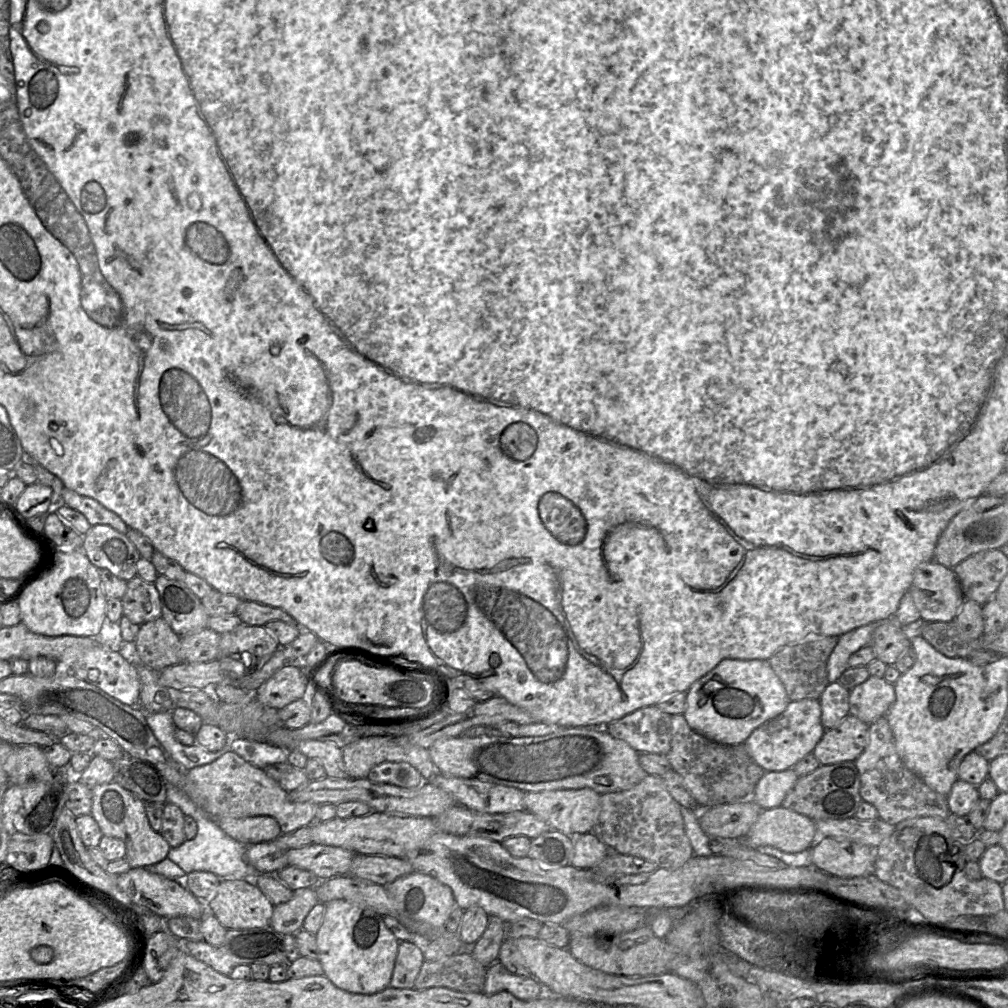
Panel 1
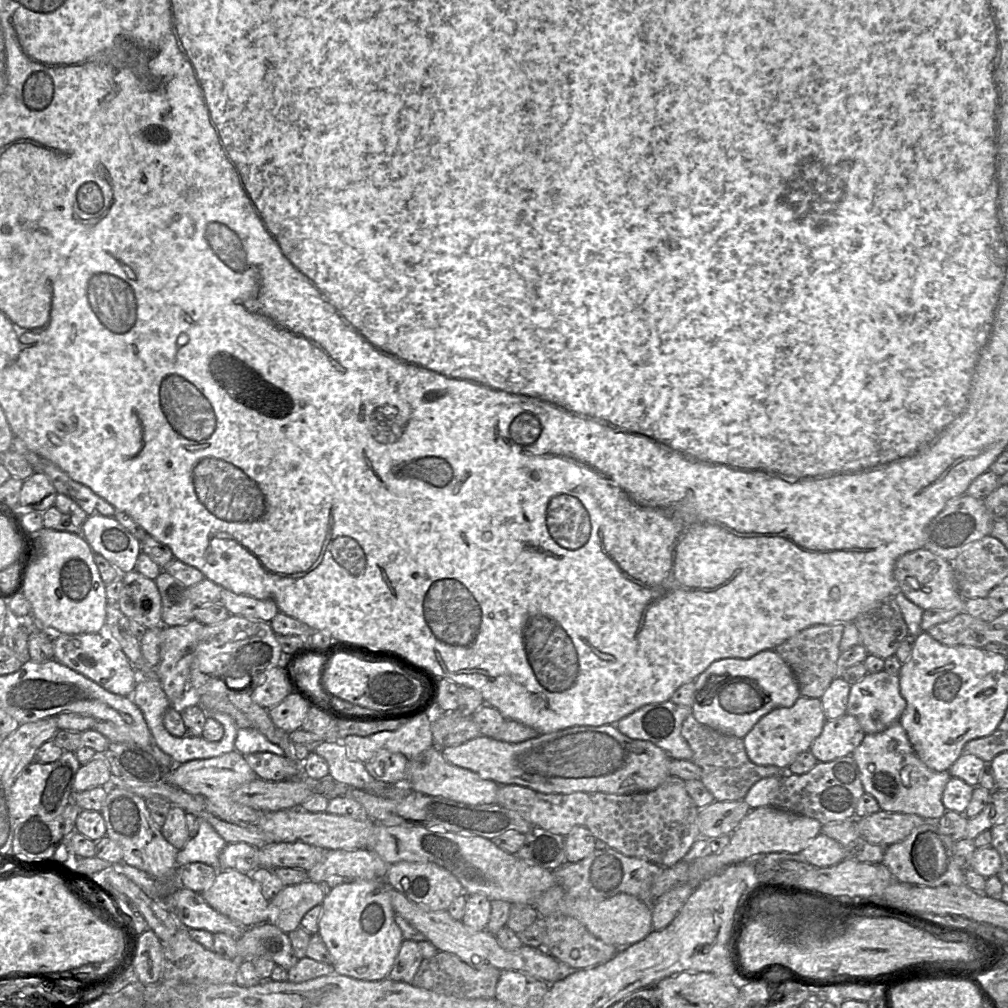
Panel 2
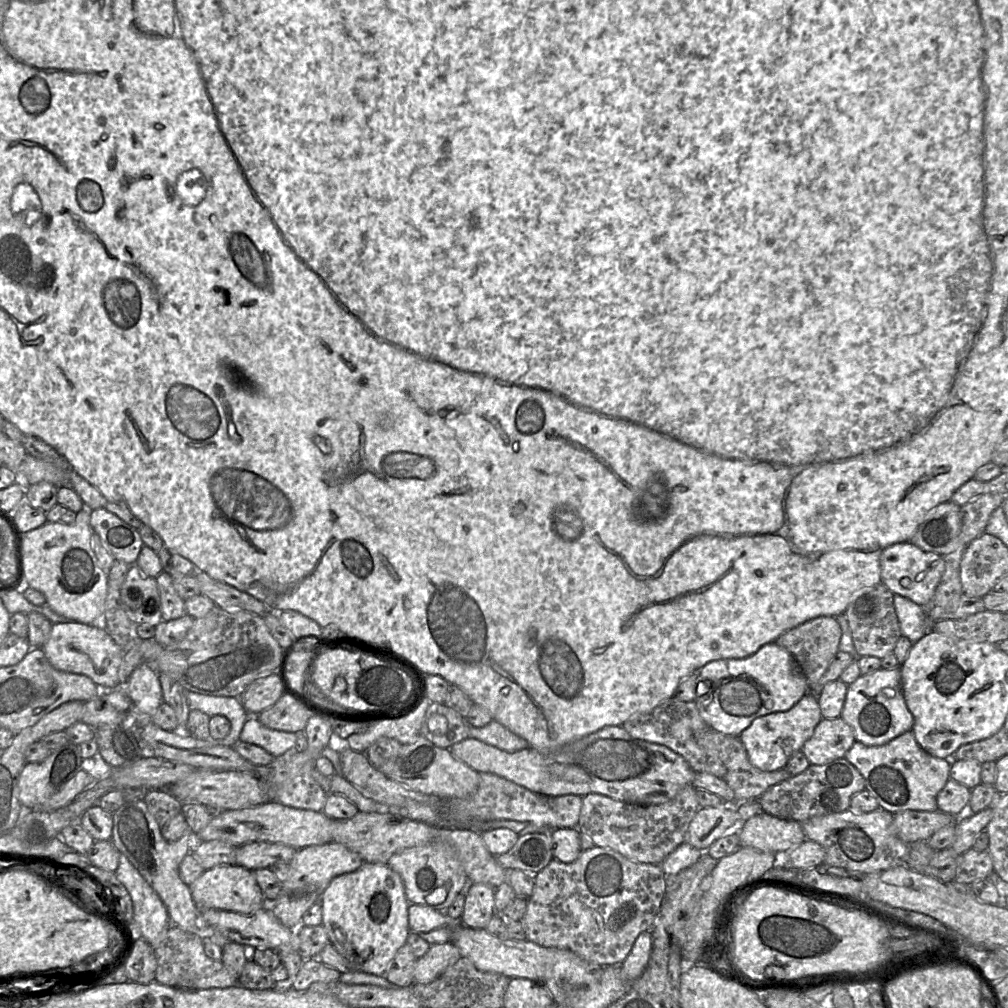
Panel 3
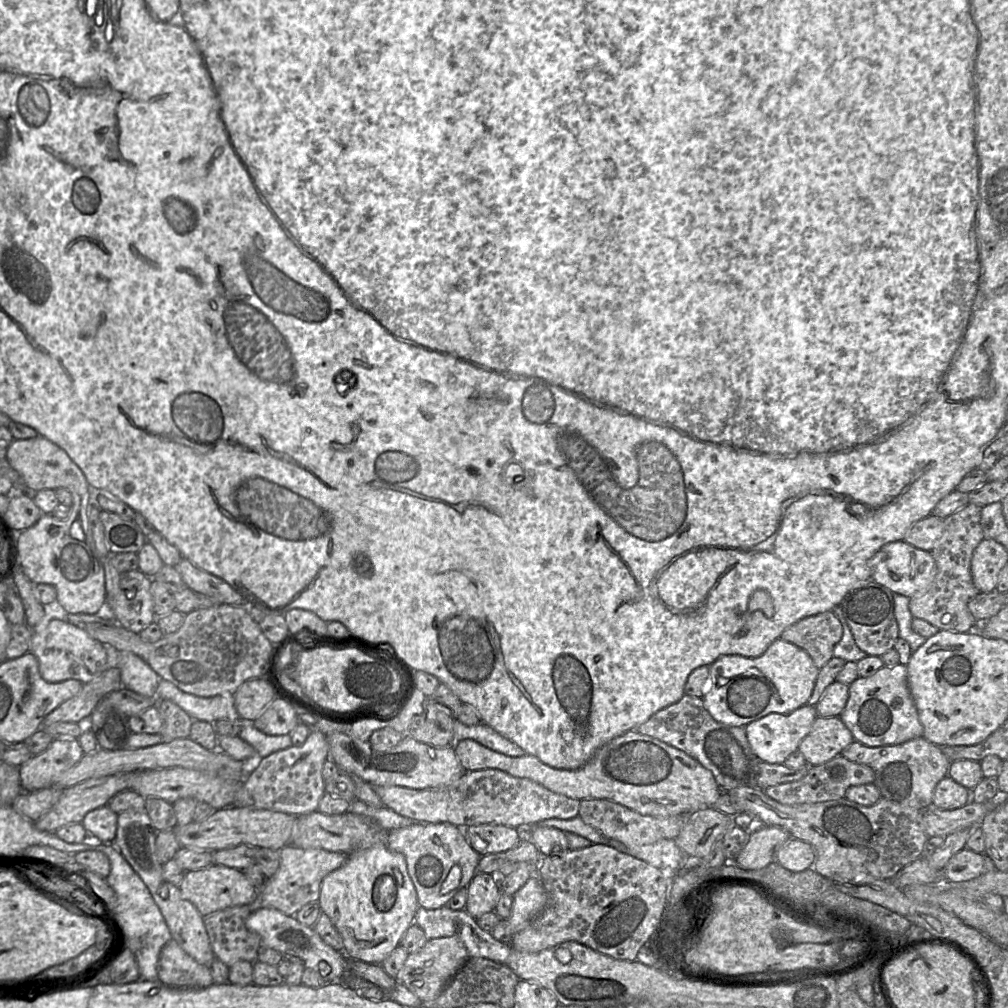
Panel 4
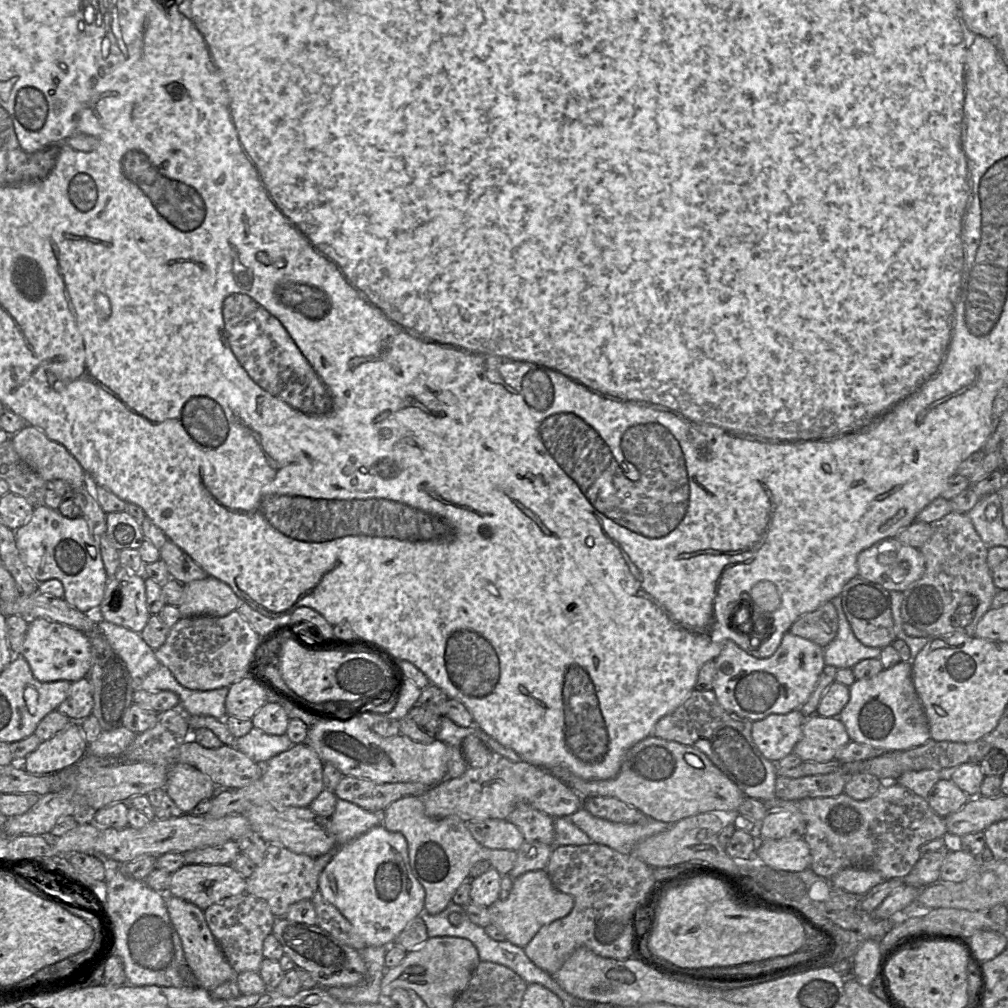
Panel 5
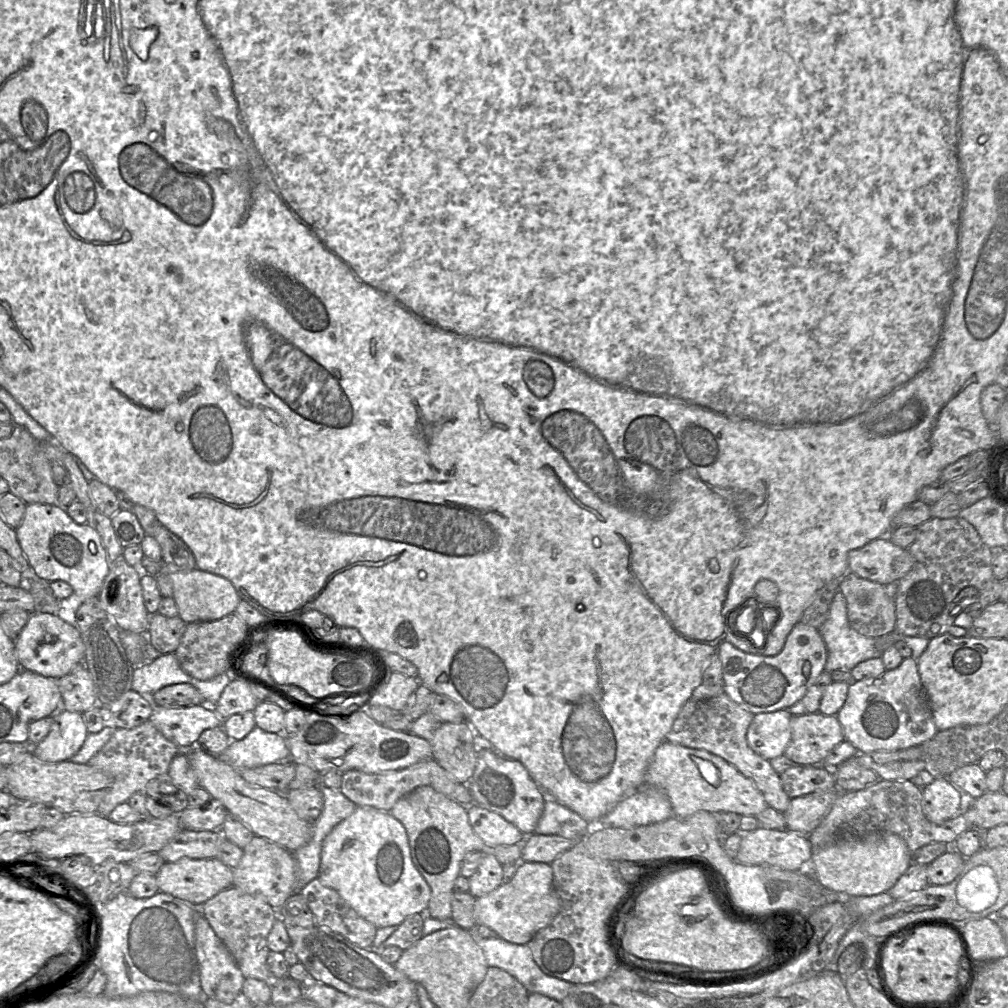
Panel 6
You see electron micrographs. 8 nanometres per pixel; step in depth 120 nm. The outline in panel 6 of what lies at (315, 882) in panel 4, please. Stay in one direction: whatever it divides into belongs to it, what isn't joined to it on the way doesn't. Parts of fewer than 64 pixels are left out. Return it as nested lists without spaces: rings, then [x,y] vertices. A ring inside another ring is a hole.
[[[255,835],[242,850],[243,856],[240,863],[232,870],[232,886],[246,894],[263,897],[272,908],[280,909],[296,892],[297,868],[293,854]]]

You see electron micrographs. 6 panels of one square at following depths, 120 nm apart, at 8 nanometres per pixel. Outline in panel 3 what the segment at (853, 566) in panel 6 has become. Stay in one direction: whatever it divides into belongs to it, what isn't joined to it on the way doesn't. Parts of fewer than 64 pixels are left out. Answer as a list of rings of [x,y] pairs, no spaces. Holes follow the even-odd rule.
[[[911,542],[890,545],[880,555],[881,584],[893,594],[899,594],[920,606],[925,606],[931,601],[944,571],[945,561],[942,556],[926,552]]]

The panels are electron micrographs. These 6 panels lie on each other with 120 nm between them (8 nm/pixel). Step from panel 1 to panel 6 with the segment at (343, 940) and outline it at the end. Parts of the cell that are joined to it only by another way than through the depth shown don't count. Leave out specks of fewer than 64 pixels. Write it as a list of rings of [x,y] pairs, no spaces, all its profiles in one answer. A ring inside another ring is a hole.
[[[356,807],[355,811],[337,824],[323,840],[317,879],[335,890],[363,919],[377,929],[398,926],[408,917],[426,910],[431,890],[411,859],[406,830],[389,811],[373,807]]]

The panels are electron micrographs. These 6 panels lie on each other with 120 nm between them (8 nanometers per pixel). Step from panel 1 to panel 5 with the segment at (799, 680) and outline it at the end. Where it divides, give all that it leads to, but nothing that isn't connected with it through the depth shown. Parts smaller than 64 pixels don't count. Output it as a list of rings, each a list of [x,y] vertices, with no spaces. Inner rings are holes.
[[[828,601],[816,610],[800,616],[788,632],[825,648],[835,638],[837,630],[837,612],[832,602]]]

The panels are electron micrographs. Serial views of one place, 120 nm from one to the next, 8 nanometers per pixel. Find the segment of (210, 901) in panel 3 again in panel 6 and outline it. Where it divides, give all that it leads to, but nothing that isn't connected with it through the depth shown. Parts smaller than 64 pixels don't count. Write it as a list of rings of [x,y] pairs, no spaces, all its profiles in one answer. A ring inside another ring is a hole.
[[[182,858],[176,862],[165,862],[155,877],[160,892],[194,905],[203,905],[233,884],[232,870],[217,858]]]

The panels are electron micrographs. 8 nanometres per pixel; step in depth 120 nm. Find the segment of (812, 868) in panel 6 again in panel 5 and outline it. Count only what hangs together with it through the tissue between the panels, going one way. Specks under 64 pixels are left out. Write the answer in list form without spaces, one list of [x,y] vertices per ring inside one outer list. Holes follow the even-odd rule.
[[[845,868],[831,878],[838,888],[857,895],[864,895],[874,886],[882,883],[880,873],[868,868]]]

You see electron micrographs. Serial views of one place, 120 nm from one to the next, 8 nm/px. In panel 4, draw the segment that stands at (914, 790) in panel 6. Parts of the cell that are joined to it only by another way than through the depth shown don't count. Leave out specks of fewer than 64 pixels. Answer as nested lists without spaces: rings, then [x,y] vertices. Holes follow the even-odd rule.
[[[740,786],[728,791],[740,811],[758,818],[764,825],[785,829],[791,837],[810,843],[816,852],[813,869],[833,882],[861,881],[863,878],[892,879],[900,870],[923,855],[929,839],[924,831],[922,810],[882,798],[872,806],[864,806],[846,797],[814,804],[786,805],[770,798],[758,787]]]

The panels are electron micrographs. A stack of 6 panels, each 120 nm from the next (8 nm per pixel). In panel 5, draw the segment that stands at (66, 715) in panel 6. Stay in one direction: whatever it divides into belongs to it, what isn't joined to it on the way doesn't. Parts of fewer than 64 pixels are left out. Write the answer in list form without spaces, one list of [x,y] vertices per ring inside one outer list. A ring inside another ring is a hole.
[[[81,722],[69,725],[30,753],[20,764],[33,775],[48,775],[78,763],[87,753]]]

